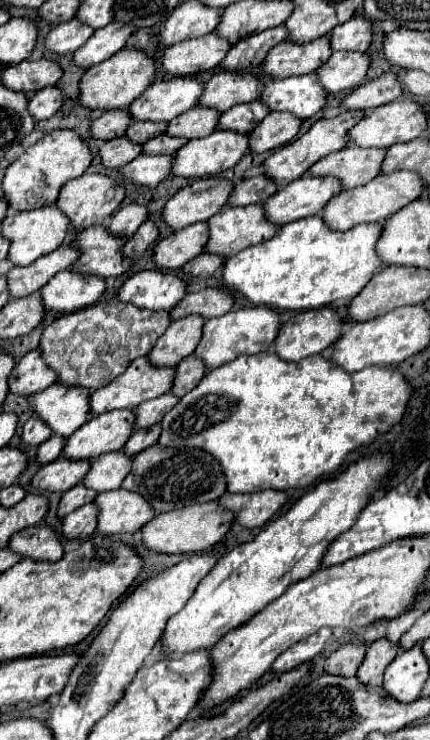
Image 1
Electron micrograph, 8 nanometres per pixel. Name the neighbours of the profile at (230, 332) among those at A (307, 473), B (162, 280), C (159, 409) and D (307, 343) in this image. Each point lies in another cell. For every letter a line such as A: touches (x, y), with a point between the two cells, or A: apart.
A: touches (239, 356)
B: apart
C: apart
D: touches (276, 337)

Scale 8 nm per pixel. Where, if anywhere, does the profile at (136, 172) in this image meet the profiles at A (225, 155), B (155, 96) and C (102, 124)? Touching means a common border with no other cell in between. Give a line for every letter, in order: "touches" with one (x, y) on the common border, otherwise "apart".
A: touches (172, 164)
B: apart
C: apart

